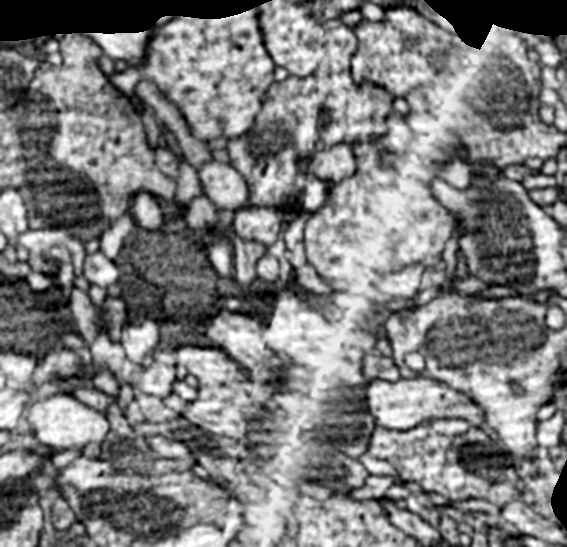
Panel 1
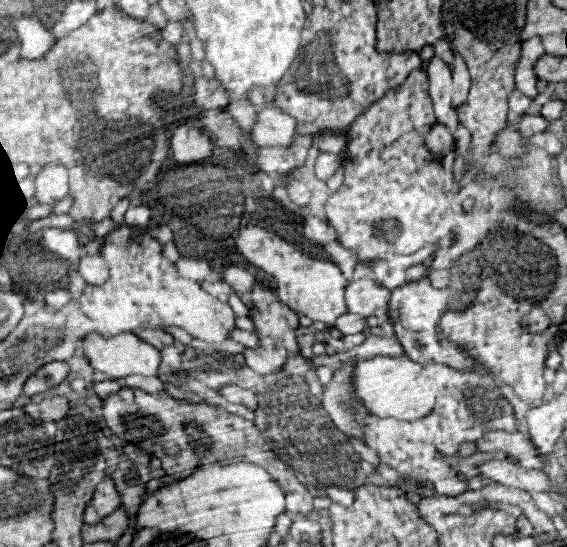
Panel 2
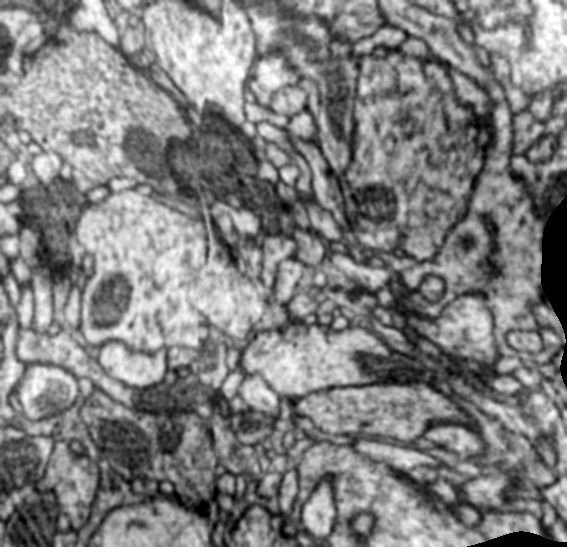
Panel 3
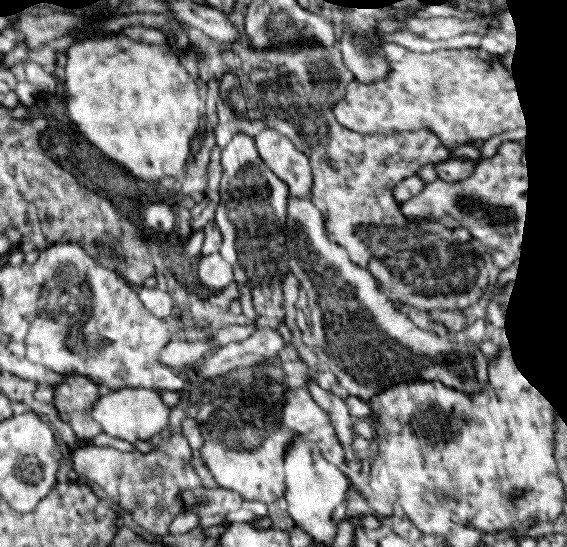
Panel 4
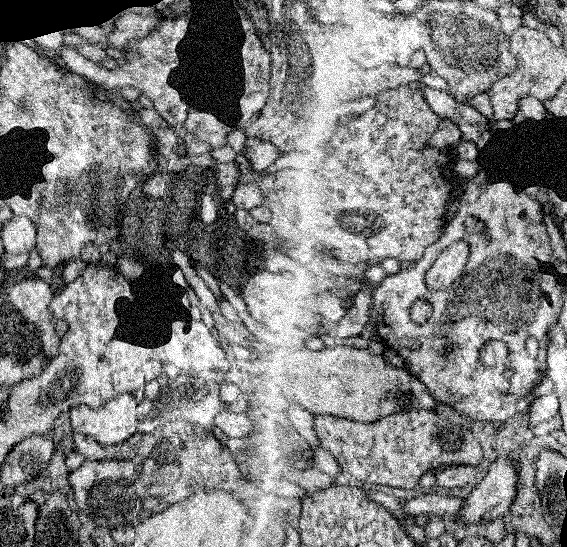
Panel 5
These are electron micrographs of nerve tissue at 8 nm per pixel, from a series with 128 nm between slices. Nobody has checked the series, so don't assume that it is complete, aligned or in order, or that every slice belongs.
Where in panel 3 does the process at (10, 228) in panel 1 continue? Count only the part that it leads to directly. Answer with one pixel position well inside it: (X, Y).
(47, 165)

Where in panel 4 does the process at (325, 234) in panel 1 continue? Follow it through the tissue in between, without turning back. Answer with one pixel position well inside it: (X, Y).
(350, 171)

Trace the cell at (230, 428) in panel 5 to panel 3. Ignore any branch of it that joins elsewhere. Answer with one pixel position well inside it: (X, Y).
(254, 390)

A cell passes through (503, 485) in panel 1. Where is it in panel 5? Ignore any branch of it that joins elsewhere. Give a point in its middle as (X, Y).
(396, 453)

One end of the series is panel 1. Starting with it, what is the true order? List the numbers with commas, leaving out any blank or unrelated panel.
1, 2, 5, 3, 4

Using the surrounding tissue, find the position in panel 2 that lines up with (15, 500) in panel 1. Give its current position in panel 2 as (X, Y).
(84, 426)

